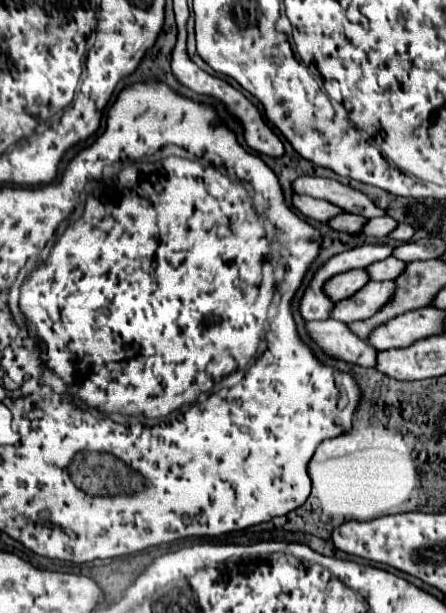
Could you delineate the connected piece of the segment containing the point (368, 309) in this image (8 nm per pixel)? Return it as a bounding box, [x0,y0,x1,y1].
[330,281,394,323]

